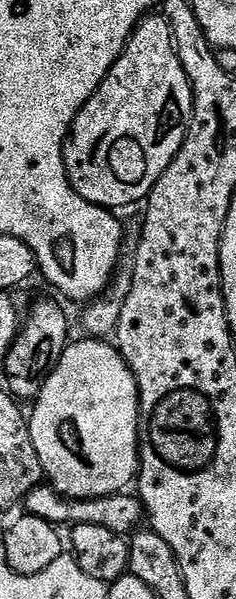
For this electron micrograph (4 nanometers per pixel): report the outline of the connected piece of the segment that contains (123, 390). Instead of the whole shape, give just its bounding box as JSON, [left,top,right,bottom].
[27,339,141,501]

